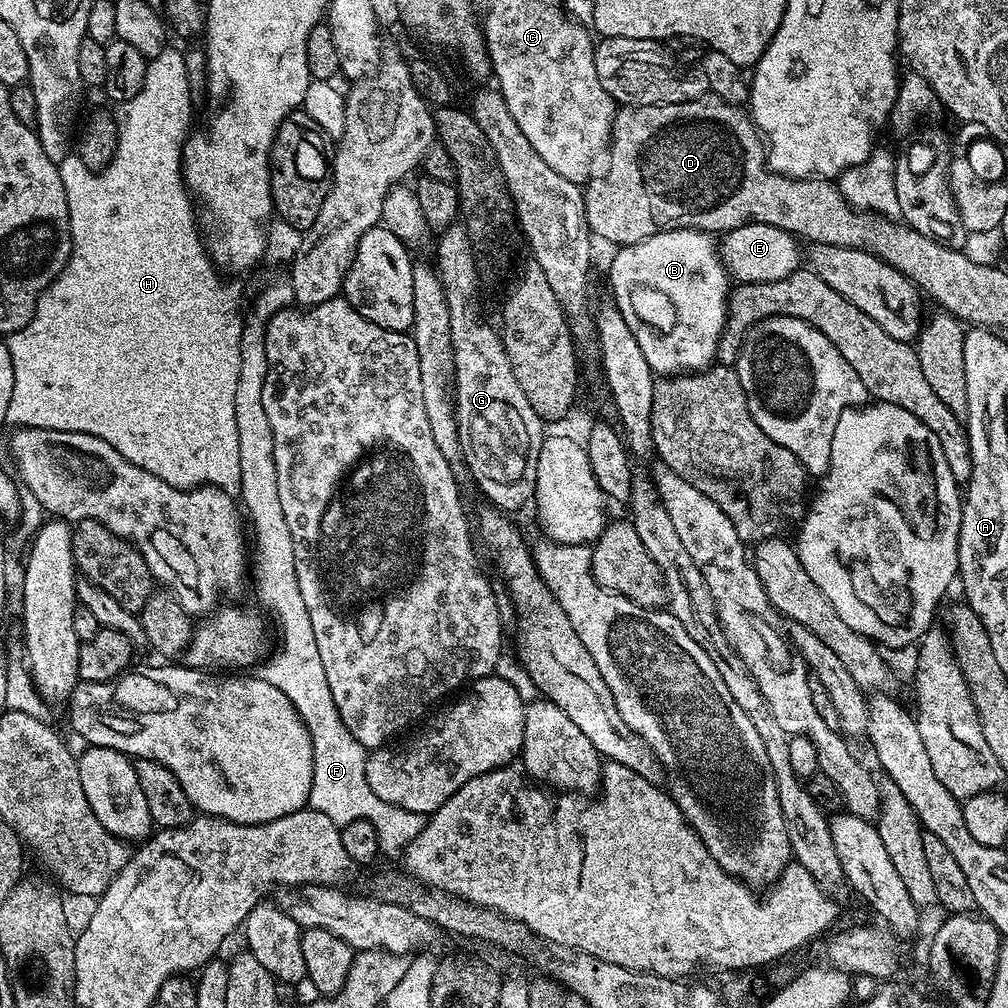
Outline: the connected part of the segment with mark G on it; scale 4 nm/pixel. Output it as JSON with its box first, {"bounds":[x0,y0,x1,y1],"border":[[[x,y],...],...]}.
{"bounds":[450,320,546,514],"border":[[[456,320],[456,328],[450,328],[453,346],[454,375],[454,415],[456,429],[454,436],[460,439],[460,452],[464,455],[464,464],[470,475],[476,479],[478,487],[484,491],[489,505],[499,508],[505,514],[512,514],[515,508],[531,501],[536,495],[536,471],[538,470],[538,454],[546,435],[545,421],[541,420],[535,410],[526,402],[526,394],[522,394],[522,386],[518,386],[518,378],[514,378],[514,370],[504,353],[504,342],[500,333],[488,322],[482,322],[477,328],[464,328],[460,320]]]}

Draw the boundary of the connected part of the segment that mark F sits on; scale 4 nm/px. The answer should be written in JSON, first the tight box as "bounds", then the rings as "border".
{"bounds":[308,712,427,855],"border":[[[326,712],[316,714],[328,744],[315,744],[312,747],[312,780],[308,795],[309,807],[326,814],[334,824],[341,828],[352,820],[368,820],[378,834],[379,848],[383,855],[401,853],[408,843],[420,833],[427,824],[423,813],[407,811],[392,803],[382,802],[366,780],[364,768],[367,749],[361,746],[342,720],[328,722]]]}

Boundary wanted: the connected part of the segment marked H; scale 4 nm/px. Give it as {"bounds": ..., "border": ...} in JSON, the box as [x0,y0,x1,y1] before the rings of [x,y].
{"bounds":[6,46,245,494],"border":[[[165,46],[157,56],[148,60],[144,85],[138,90],[138,94],[123,101],[119,105],[120,112],[115,113],[117,141],[111,160],[99,170],[89,168],[76,154],[70,154],[66,159],[59,161],[62,186],[66,190],[66,202],[70,210],[72,253],[68,264],[36,300],[36,309],[29,324],[7,337],[6,343],[14,370],[14,390],[8,407],[7,423],[16,428],[53,428],[90,434],[94,438],[102,438],[107,444],[114,446],[114,450],[118,450],[122,458],[162,478],[162,482],[170,486],[211,486],[221,488],[229,494],[236,494],[240,491],[241,467],[237,423],[234,418],[234,394],[237,393],[238,372],[241,369],[245,317],[242,310],[240,312],[239,290],[232,284],[223,284],[220,281],[221,273],[202,243],[201,231],[199,234],[196,230],[198,222],[192,218],[193,201],[182,179],[182,145],[190,132],[188,122],[192,118],[192,107],[194,101],[187,81],[184,52],[172,46]]]}

